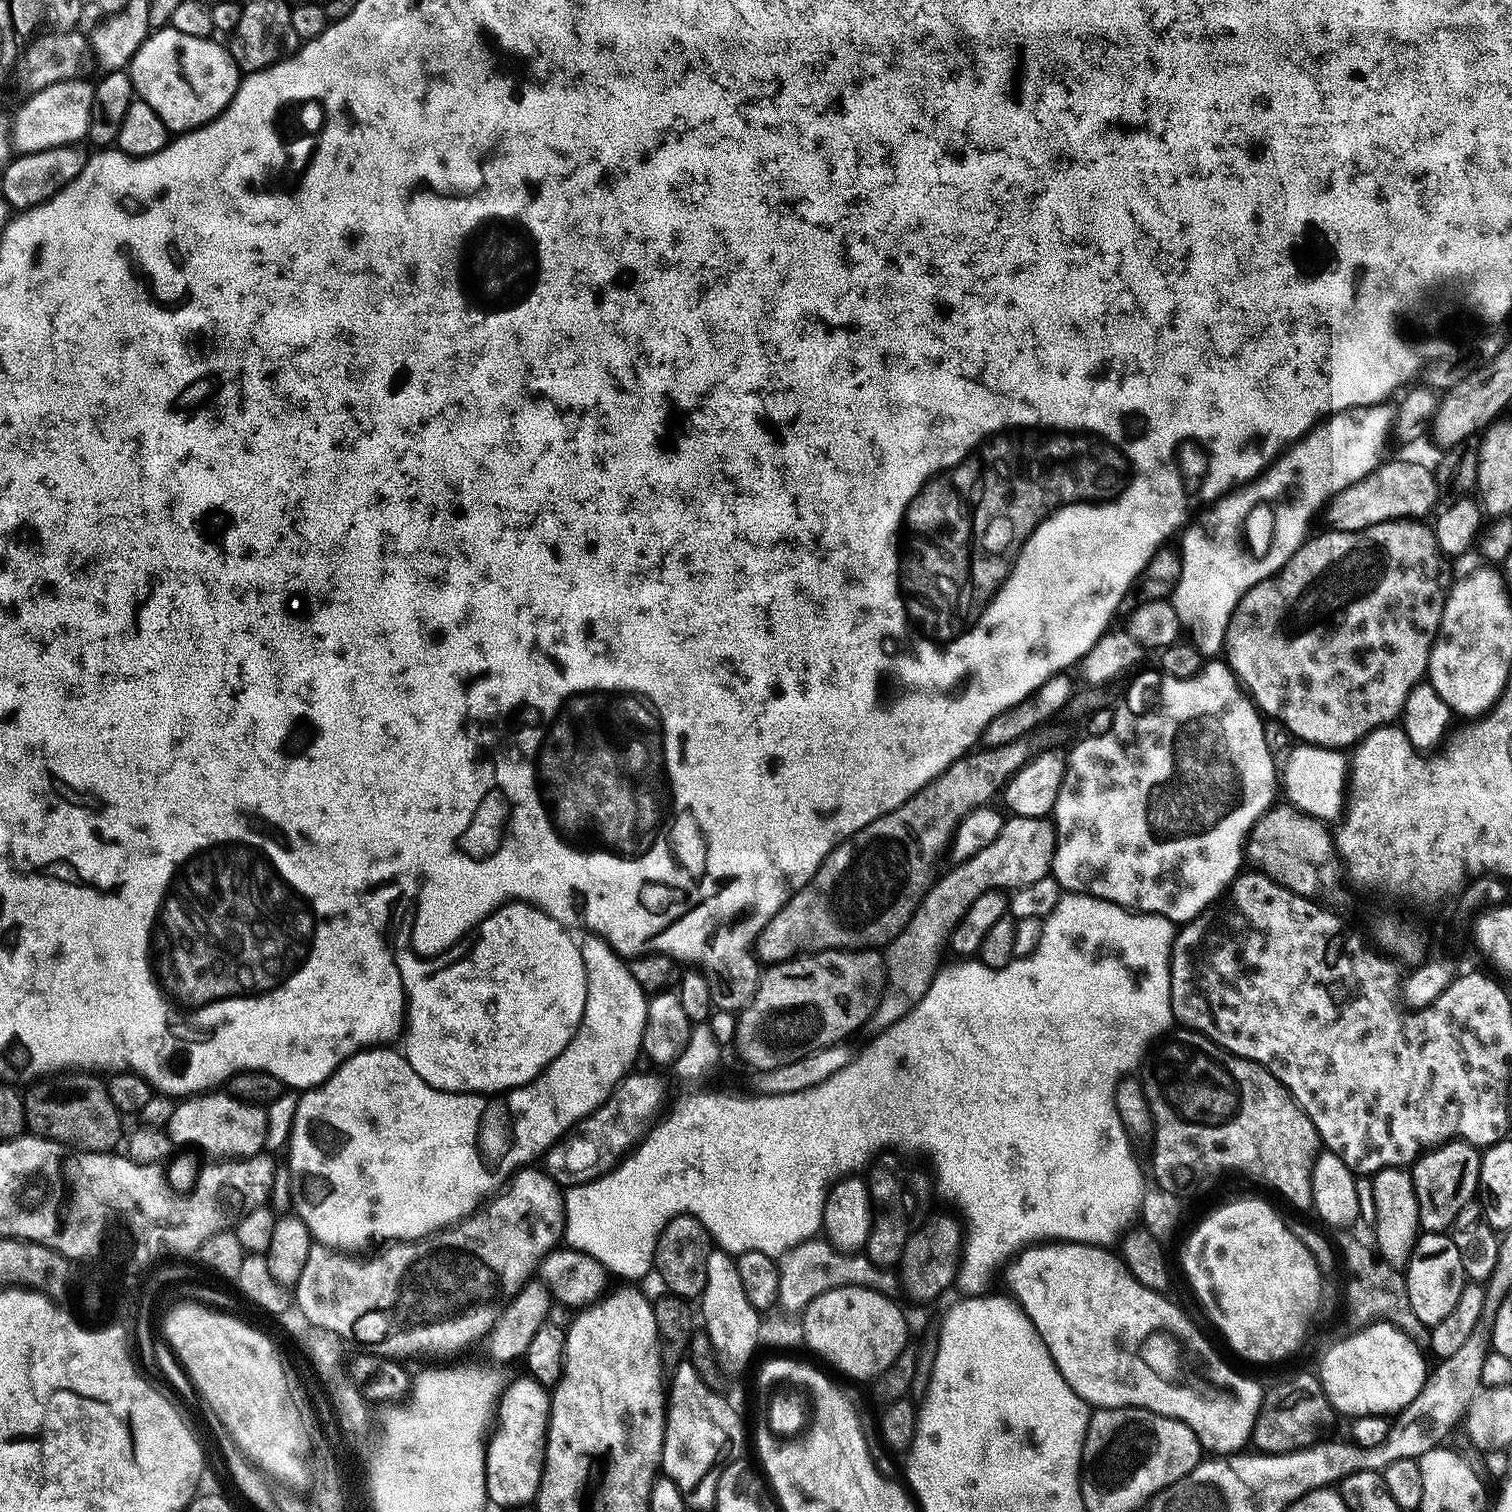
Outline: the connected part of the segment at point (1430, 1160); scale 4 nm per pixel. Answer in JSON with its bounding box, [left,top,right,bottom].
[1410,1140,1481,1233]

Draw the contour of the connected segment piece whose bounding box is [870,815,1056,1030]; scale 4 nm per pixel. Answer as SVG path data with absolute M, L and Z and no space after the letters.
M1009 815L1004 821L998 838L994 838L994 842L978 850L978 854L974 854L969 860L952 866L956 868L950 869L940 881L937 879L920 899L910 922L906 922L904 929L892 939L891 944L887 945L884 966L888 970L888 981L884 983L884 993L878 1002L876 1013L870 1018L871 1027L876 1027L876 1030L888 1028L891 1024L898 1023L907 1012L914 1010L914 1006L918 1006L918 1002L927 994L932 979L936 977L941 967L940 951L946 948L952 931L956 929L958 922L962 922L966 910L974 906L977 898L982 898L982 894L987 892L1015 890L1022 886L1030 886L1030 882L1038 882L1038 878L1049 875L1055 849L1056 830L1051 819Z

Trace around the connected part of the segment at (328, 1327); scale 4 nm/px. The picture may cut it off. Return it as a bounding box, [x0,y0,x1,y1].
[294,1242,422,1338]

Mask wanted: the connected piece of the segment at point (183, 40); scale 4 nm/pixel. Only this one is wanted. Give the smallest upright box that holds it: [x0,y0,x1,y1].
[130,26,242,133]

